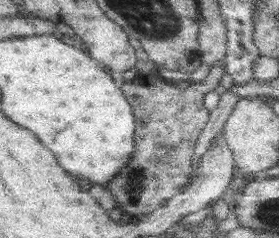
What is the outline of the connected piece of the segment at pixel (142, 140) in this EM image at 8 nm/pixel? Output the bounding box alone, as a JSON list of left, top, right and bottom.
[104,64,226,218]

